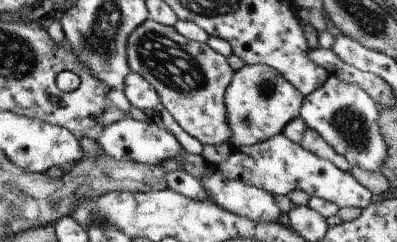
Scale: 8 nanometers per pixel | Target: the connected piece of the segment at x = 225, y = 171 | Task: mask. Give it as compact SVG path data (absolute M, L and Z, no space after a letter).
M282 133L267 141L232 149L216 168L226 180L241 180L255 188L261 188L274 198L288 196L295 190L305 192L310 198L320 197L338 208L365 209L372 205L373 194L362 186L349 171L340 170L328 159L320 158L311 151L304 150L299 143L292 142Z

